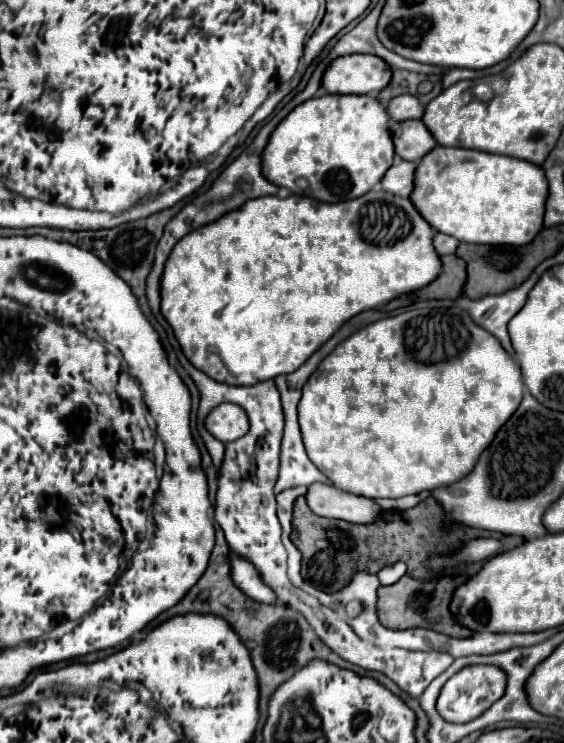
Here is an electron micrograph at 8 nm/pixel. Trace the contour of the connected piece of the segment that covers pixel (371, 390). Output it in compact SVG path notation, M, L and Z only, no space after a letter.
M414 309L370 323L338 343L306 381L298 423L310 461L334 487L368 499L396 499L466 477L496 431L518 409L522 393L522 373L514 359L464 309Z

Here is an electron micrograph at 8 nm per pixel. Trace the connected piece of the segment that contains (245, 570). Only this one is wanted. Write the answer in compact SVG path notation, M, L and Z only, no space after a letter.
M230 551L230 577L234 585L242 589L242 593L248 595L250 599L264 605L276 603L276 593L262 581L258 569L244 557L238 557L238 553L234 551Z

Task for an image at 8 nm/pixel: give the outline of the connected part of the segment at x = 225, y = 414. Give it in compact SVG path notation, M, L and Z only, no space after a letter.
M222 403L204 419L204 427L218 441L230 443L248 433L248 417L242 407L234 403Z

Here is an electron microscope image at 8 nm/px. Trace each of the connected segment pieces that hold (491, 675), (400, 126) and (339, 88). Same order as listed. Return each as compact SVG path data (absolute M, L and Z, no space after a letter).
M472 665L458 671L454 677L446 681L446 685L440 691L436 709L440 717L448 723L468 723L476 717L480 717L494 701L498 701L504 695L506 687L506 675L504 671L492 667L492 665Z
M420 119L390 123L390 135L396 153L406 161L416 163L424 153L428 153L428 149L436 147L434 137L428 133L426 125Z
M344 55L334 59L322 75L326 93L366 95L382 91L392 77L392 69L376 55Z

